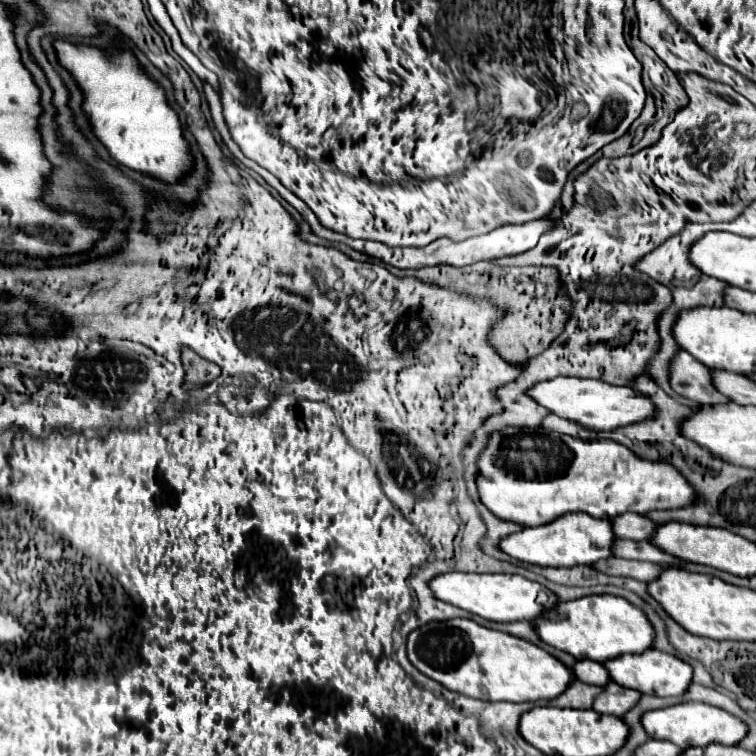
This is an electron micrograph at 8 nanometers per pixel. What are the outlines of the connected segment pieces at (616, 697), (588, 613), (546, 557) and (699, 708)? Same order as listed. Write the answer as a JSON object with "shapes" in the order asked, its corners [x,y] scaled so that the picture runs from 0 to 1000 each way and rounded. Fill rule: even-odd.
{"shapes":[[[[804,903],[799,909],[799,914],[788,922],[786,940],[799,943],[799,946],[825,948],[847,927],[847,922],[849,922],[849,917],[844,917],[839,911],[828,911],[817,903]]],[[[778,787],[741,798],[735,806],[717,811],[706,821],[706,829],[720,851],[754,864],[762,872],[783,872],[794,877],[828,864],[852,864],[854,858],[862,858],[868,845],[868,835],[854,811],[812,787]]],[[[751,679],[725,694],[696,697],[688,705],[672,708],[661,724],[667,731],[717,750],[759,750],[759,747],[786,747],[788,742],[810,737],[815,708],[810,702],[810,689],[786,687],[775,679]]],[[[899,930],[892,935],[857,940],[849,948],[849,959],[862,978],[878,978],[902,991],[934,988],[939,983],[976,985],[989,972],[989,959],[984,954],[979,954],[976,948],[971,948],[968,943],[963,943],[952,935],[942,935],[934,930]]]]}

